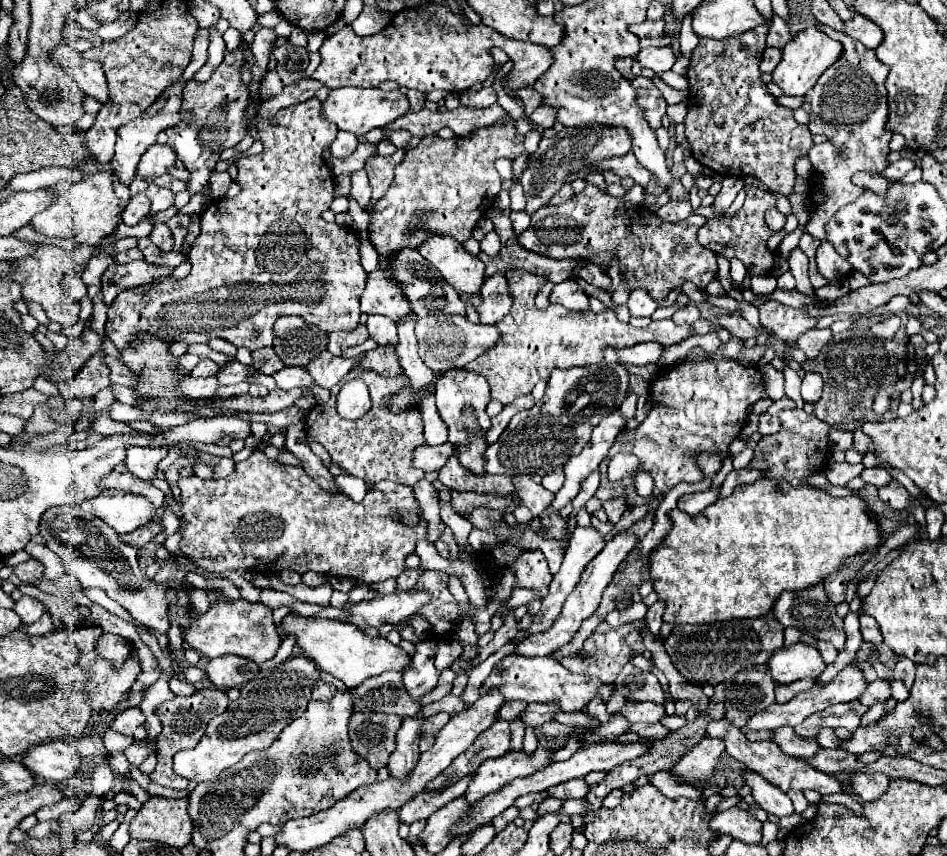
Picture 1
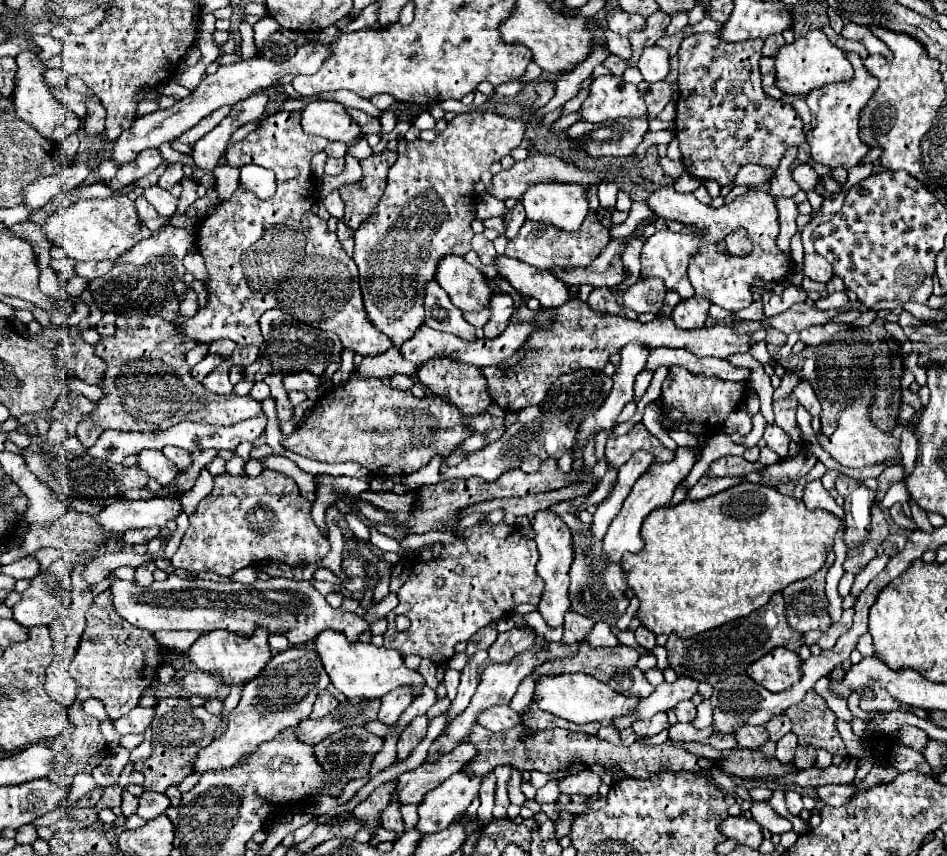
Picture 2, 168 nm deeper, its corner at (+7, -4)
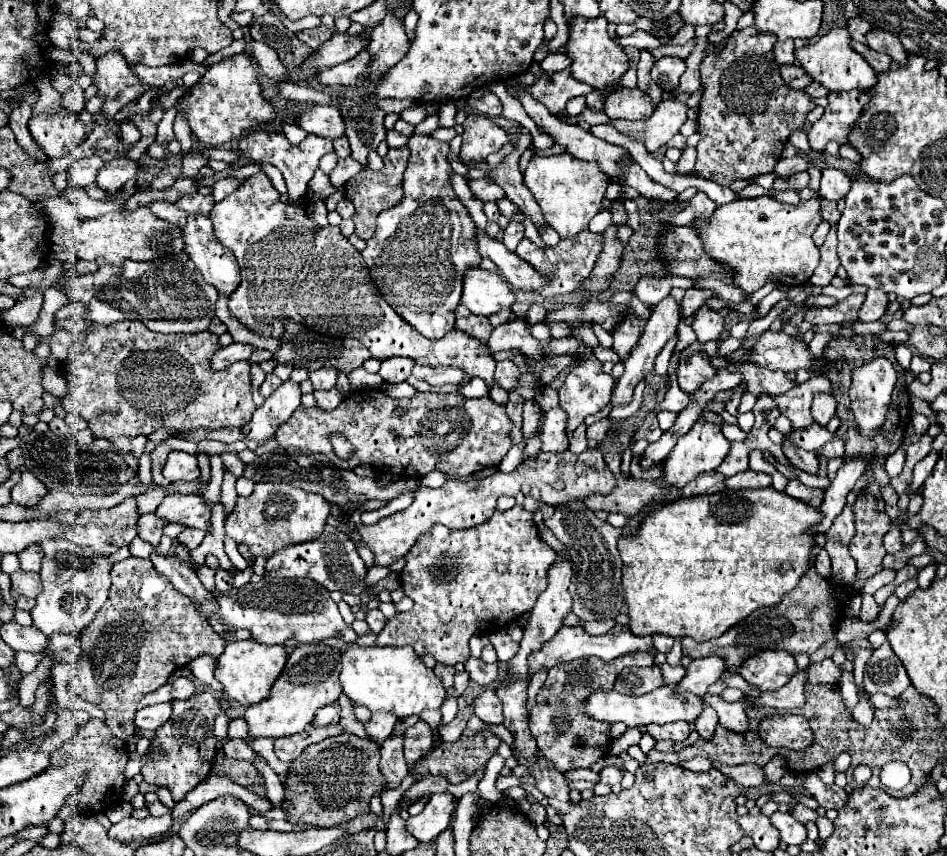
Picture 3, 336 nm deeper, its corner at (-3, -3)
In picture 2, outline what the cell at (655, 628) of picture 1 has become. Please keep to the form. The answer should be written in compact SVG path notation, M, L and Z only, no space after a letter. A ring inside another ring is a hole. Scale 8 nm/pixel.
M639 626L639 628L635 630L635 636L637 636L637 642L639 642L643 648L647 648L647 650L653 650L653 648L655 648L655 634L653 634L651 630L647 630L645 626Z

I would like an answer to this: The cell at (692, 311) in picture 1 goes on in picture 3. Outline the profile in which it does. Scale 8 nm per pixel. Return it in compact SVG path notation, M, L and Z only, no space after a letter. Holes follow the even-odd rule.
M703 305L697 313L695 313L695 323L693 323L693 331L699 339L699 343L707 343L707 341L719 341L725 333L725 319L707 309L707 305Z

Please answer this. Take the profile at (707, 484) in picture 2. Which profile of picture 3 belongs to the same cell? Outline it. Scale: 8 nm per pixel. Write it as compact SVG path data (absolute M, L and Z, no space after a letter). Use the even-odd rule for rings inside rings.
M745 471L737 473L733 477L727 477L727 489L763 489L771 487L771 475L757 473L757 471Z

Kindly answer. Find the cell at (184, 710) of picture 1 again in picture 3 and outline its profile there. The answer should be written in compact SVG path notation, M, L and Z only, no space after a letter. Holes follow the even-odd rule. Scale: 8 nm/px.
M213 691L195 693L187 701L173 701L171 719L157 729L157 737L151 743L151 749L155 747L163 749L163 759L157 763L143 765L141 769L143 779L155 787L167 787L175 803L185 799L185 793L191 791L201 781L205 781L215 765L217 739L213 737L213 721L219 713L221 713L219 697Z

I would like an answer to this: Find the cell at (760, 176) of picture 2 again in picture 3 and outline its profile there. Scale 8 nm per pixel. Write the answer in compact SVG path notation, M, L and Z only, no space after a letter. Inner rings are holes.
M795 155L795 157L791 157L791 159L779 159L779 165L775 165L775 173L777 173L779 177L787 179L787 177L791 177L793 173L807 171L809 167L811 167L811 165L809 165L809 161L807 161L805 157Z

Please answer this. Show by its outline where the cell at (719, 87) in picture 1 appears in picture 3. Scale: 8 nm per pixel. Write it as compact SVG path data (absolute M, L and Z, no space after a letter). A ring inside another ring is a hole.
M747 27L747 29L741 29L741 31L735 31L729 39L727 39L727 47L721 51L721 53L713 53L713 51L707 51L707 57L705 61L701 63L701 83L703 83L703 99L701 99L701 107L699 107L699 117L697 117L697 123L699 123L699 133L701 133L701 143L697 145L697 165L693 169L693 175L697 177L703 177L703 179L711 179L719 185L731 185L733 181L737 179L751 179L751 177L757 177L757 175L765 175L765 173L771 173L775 163L781 159L781 151L785 147L785 143L789 141L789 135L797 129L803 127L805 123L805 117L807 113L815 107L813 99L805 93L805 91L797 91L797 89L791 89L785 85L785 81L781 79L779 75L779 63L775 61L773 57L773 45L775 45L777 37L773 33L759 33L755 27ZM725 75L725 95L721 93L721 77Z

